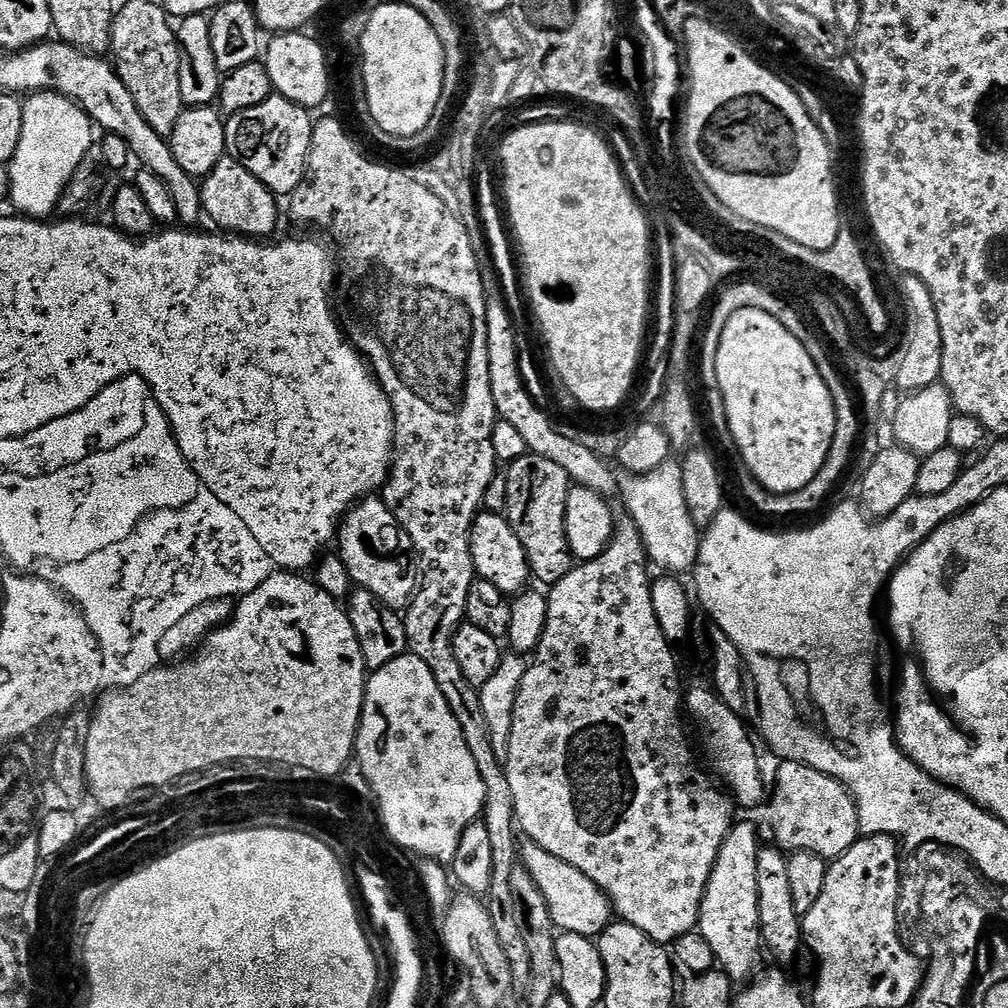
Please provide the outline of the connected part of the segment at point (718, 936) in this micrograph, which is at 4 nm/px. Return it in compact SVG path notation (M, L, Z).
M733 823L726 842L716 859L714 870L710 874L710 882L704 888L704 897L700 907L700 923L698 932L704 936L706 942L713 950L715 963L734 982L740 980L751 981L761 971L760 952L762 941L760 939L760 919L758 918L758 858L762 841L756 837L756 828L752 824Z

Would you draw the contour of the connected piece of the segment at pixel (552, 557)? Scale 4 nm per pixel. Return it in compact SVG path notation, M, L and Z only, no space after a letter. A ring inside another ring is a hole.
M526 455L507 465L508 511L506 513L522 550L526 550L528 571L545 586L557 584L574 566L574 557L566 538L566 498L570 481L566 470L550 458Z

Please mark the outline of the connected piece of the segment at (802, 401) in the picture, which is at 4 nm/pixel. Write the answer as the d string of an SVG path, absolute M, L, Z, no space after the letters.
M738 308L729 315L728 321L724 323L722 338L718 342L716 373L718 374L718 386L722 390L722 398L726 402L726 418L728 419L726 428L727 431L732 431L732 440L736 443L741 458L744 459L743 467L751 472L752 477L763 488L771 492L802 490L806 486L806 482L810 482L810 478L814 478L814 474L818 474L818 470L822 470L822 462L826 462L826 454L830 450L830 442L834 438L835 426L834 402L830 398L830 390L826 386L826 382L822 382L822 374L818 374L818 366L814 366L810 354L806 354L805 341L794 338L794 334L790 334L790 330L786 330L786 326L782 326L782 322L778 322L777 317L768 312L757 308Z

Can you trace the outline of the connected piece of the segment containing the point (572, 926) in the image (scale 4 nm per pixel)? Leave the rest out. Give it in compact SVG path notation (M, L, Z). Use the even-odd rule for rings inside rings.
M525 839L519 845L518 856L545 895L550 908L550 918L560 932L573 932L596 938L613 922L614 913L608 896L586 874L582 874L582 870L574 870L570 862L554 858L550 850L542 850L542 846L538 846L530 839Z

